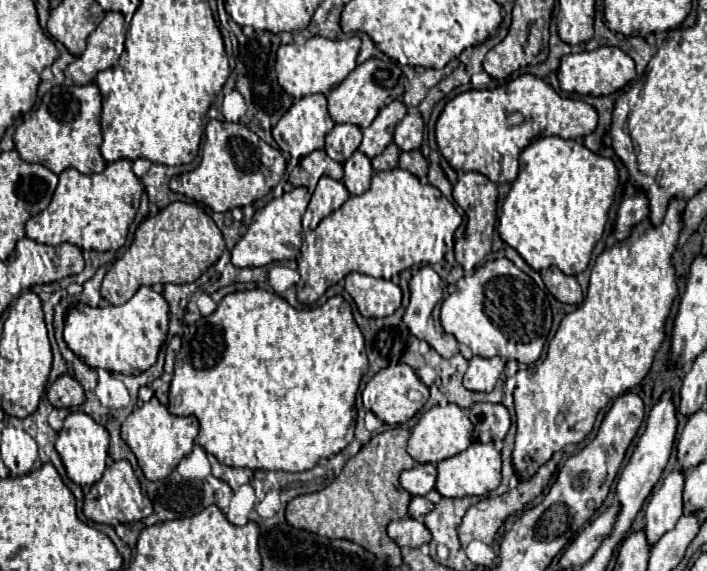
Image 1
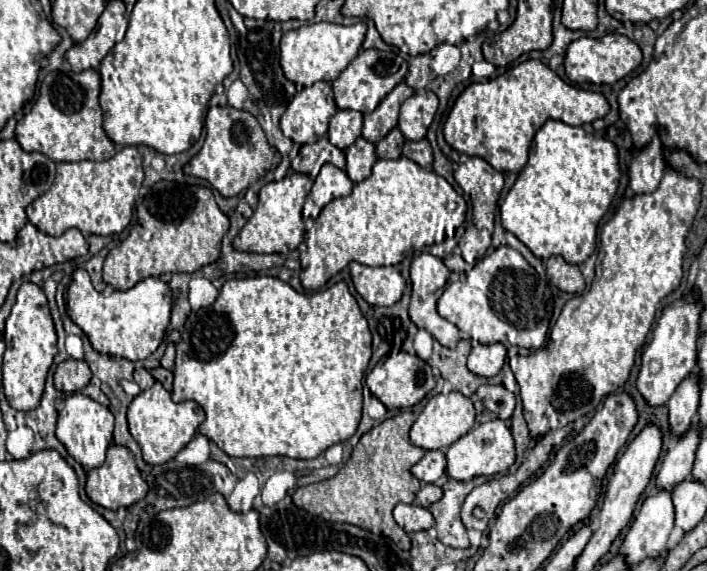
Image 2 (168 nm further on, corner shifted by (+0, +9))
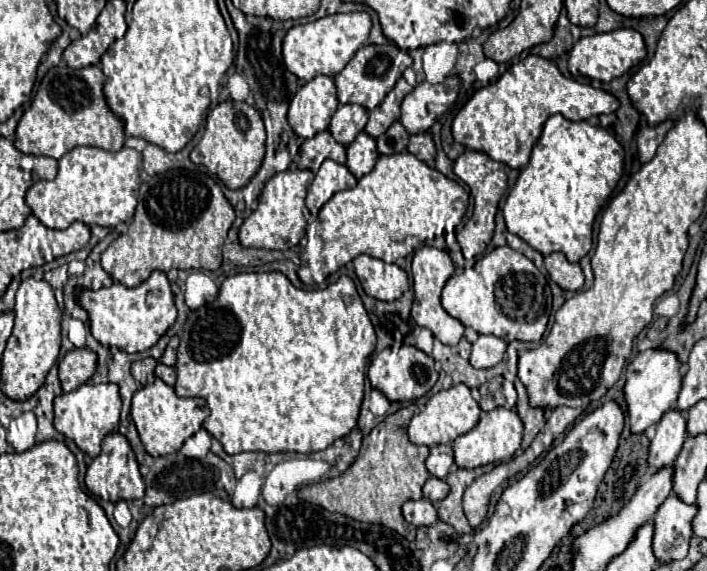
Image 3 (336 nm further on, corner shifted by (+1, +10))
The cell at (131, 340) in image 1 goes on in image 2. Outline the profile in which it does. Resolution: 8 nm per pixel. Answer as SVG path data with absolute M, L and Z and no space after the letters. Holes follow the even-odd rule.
M77 268L67 290L67 312L71 320L87 334L95 350L133 362L151 356L163 342L171 318L171 304L171 288L155 276L141 280L131 290L113 290L113 294L105 296L93 288L89 274L83 268Z

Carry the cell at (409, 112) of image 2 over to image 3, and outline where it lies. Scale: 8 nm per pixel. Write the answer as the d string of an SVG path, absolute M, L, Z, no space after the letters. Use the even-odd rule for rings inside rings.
M446 77L438 85L420 83L402 101L400 123L410 135L426 133L434 121L454 103L458 95L458 79Z

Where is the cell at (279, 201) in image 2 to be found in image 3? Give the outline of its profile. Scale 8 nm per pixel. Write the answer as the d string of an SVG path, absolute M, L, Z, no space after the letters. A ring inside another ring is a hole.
M288 169L276 173L262 189L258 199L256 211L242 223L240 227L240 245L242 247L258 247L258 249L274 249L274 251L288 251L290 247L298 245L298 241L306 233L306 219L304 219L305 199L314 179L312 171L302 169Z

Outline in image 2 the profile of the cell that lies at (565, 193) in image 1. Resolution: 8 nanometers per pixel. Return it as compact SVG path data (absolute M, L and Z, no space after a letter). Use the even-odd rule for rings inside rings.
M547 120L531 142L527 166L501 204L501 224L537 258L547 260L559 254L569 264L581 264L597 246L597 226L617 192L619 176L613 142L597 138L581 126Z

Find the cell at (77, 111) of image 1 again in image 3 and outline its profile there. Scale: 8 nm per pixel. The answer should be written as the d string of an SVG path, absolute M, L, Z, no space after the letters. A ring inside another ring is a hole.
M68 65L52 67L32 101L28 113L22 115L16 127L16 147L28 155L46 155L60 159L74 147L90 145L106 151L120 151L124 145L124 125L108 109L102 85L106 77L100 67L90 65L84 69L70 69Z

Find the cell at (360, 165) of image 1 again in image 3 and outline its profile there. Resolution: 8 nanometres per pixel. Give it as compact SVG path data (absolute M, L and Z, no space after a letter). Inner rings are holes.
M360 133L346 149L348 149L346 167L356 179L362 179L364 175L368 175L374 169L376 159L380 157L376 149L376 139L366 133Z

